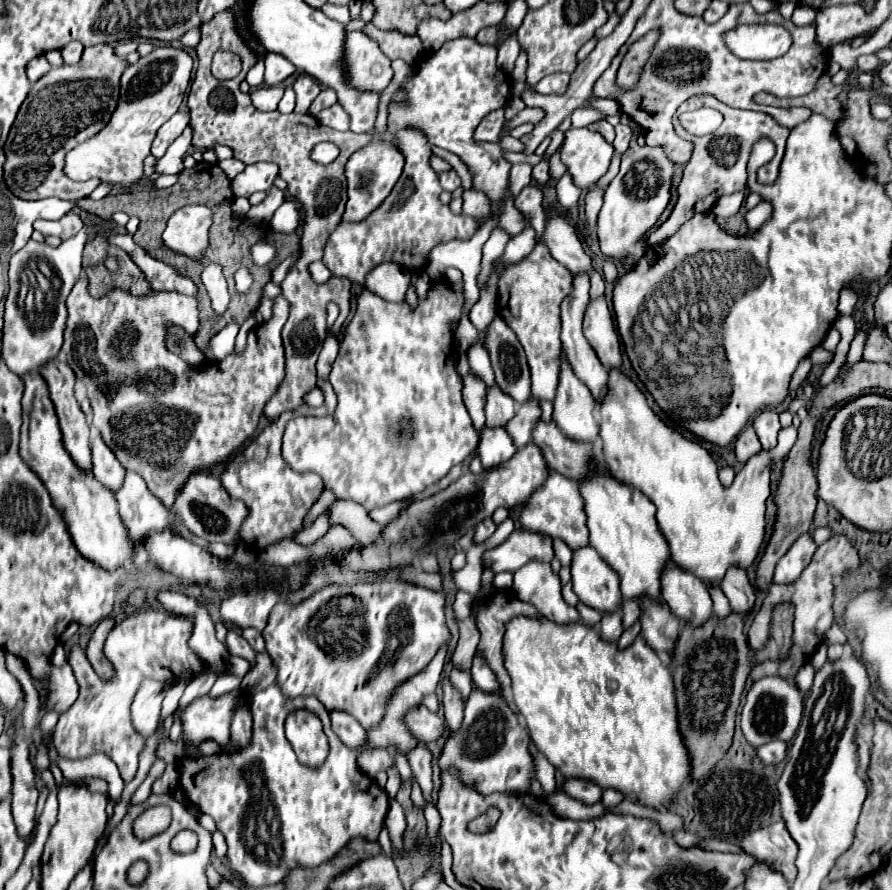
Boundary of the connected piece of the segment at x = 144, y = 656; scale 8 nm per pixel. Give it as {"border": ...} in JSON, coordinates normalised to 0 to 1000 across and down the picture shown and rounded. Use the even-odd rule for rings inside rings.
{"border":[[[164,685],[143,692],[130,701],[121,715],[121,742],[130,753],[130,762],[126,766],[112,766],[94,735],[94,728],[83,726],[74,742],[81,748],[90,780],[85,789],[72,802],[67,802],[61,820],[61,838],[67,849],[83,854],[105,845],[117,845],[132,858],[135,872],[139,881],[143,881],[155,865],[155,852],[164,838],[164,829],[146,809],[146,791],[157,764],[164,760],[182,769],[195,769],[202,762],[217,764],[226,755],[238,753],[238,748],[211,726],[213,715],[213,692],[197,692],[186,685]]]}

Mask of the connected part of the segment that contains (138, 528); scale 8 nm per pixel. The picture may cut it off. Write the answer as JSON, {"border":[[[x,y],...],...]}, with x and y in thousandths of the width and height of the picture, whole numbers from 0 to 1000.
{"border":[[[141,530],[139,546],[135,546],[128,560],[146,604],[155,611],[166,598],[191,591],[191,573],[166,553],[164,542],[152,530]]]}

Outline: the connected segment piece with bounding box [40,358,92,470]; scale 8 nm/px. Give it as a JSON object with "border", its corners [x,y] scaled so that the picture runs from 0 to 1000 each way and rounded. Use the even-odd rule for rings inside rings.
{"border":[[[61,402],[54,411],[47,411],[47,413],[45,413],[45,420],[47,420],[47,425],[52,427],[52,431],[54,431],[54,436],[56,436],[56,447],[58,447],[58,452],[61,452],[63,465],[65,465],[65,470],[67,470],[67,483],[70,483],[70,492],[72,492],[74,506],[78,508],[81,517],[83,517],[90,526],[101,528],[101,526],[103,526],[103,519],[101,519],[101,497],[99,497],[101,481],[96,479],[94,463],[90,461],[90,456],[87,456],[87,452],[85,452],[85,445],[83,445],[83,420],[81,420],[81,413],[78,413],[72,404]]]}

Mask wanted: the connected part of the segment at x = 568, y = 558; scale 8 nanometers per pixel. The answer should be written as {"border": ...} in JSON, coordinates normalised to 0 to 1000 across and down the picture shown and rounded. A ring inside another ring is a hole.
{"border":[[[627,604],[620,606],[622,625],[627,628],[630,636],[639,636],[641,630],[641,618]]]}

